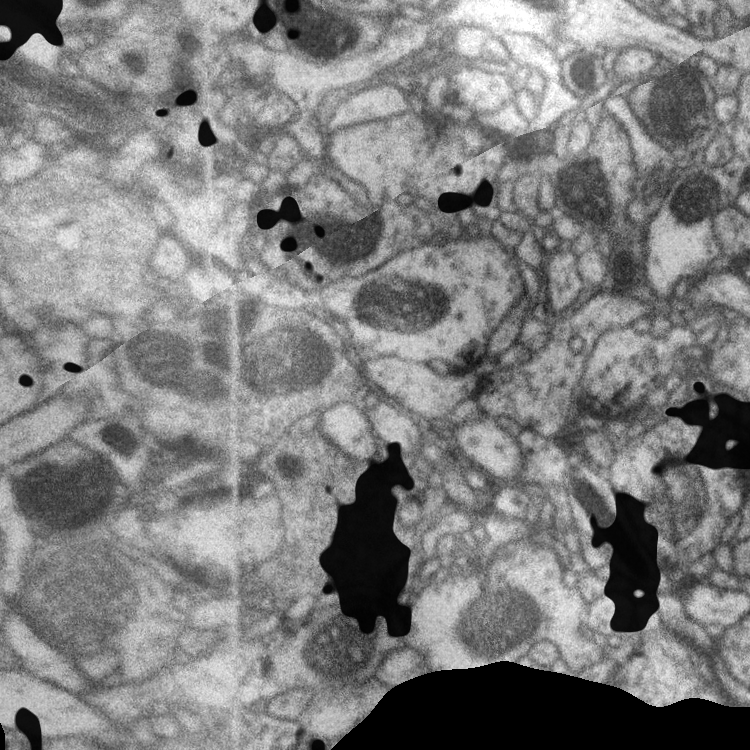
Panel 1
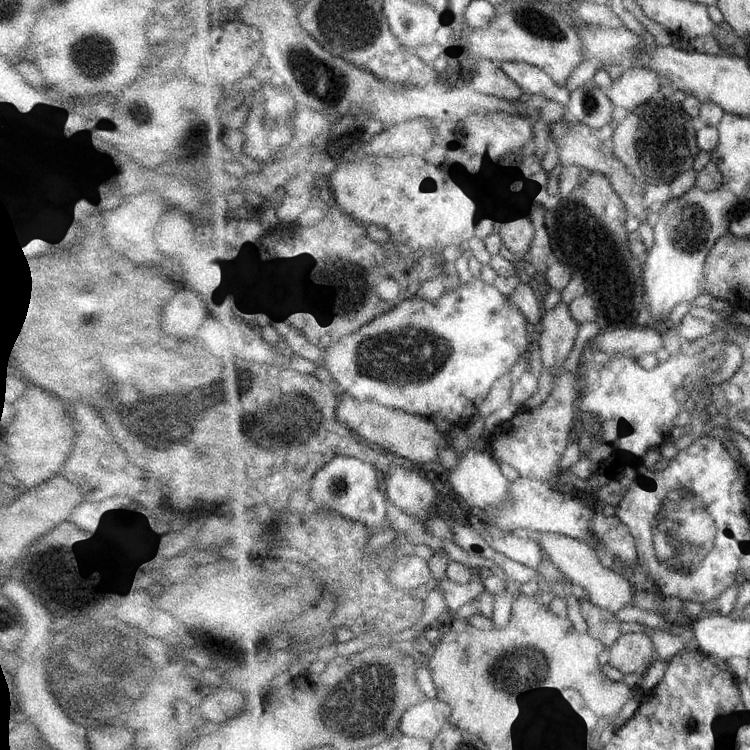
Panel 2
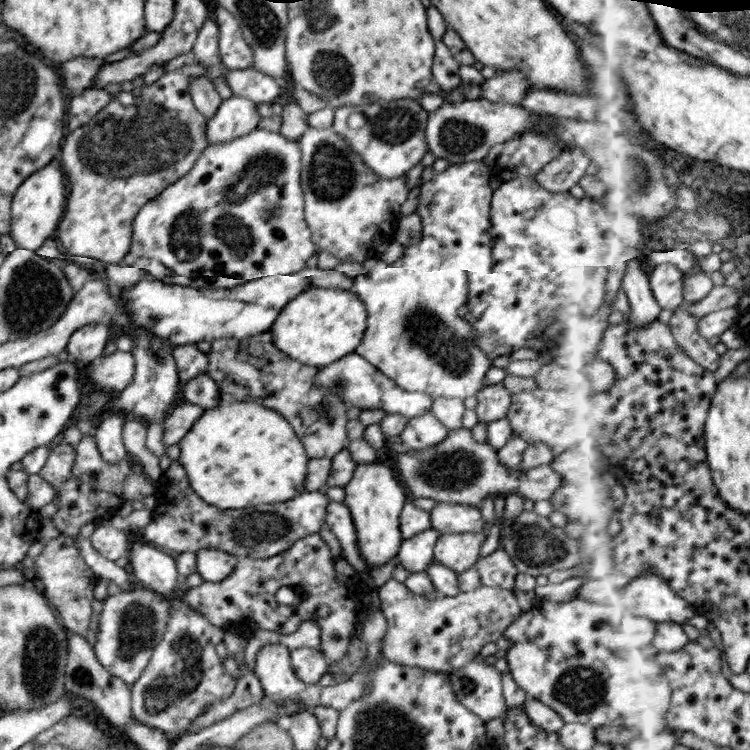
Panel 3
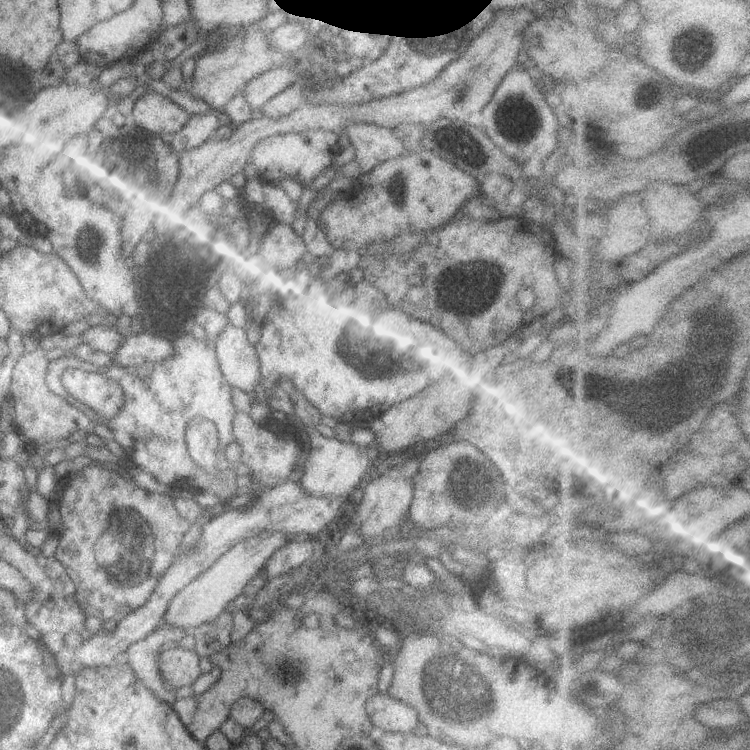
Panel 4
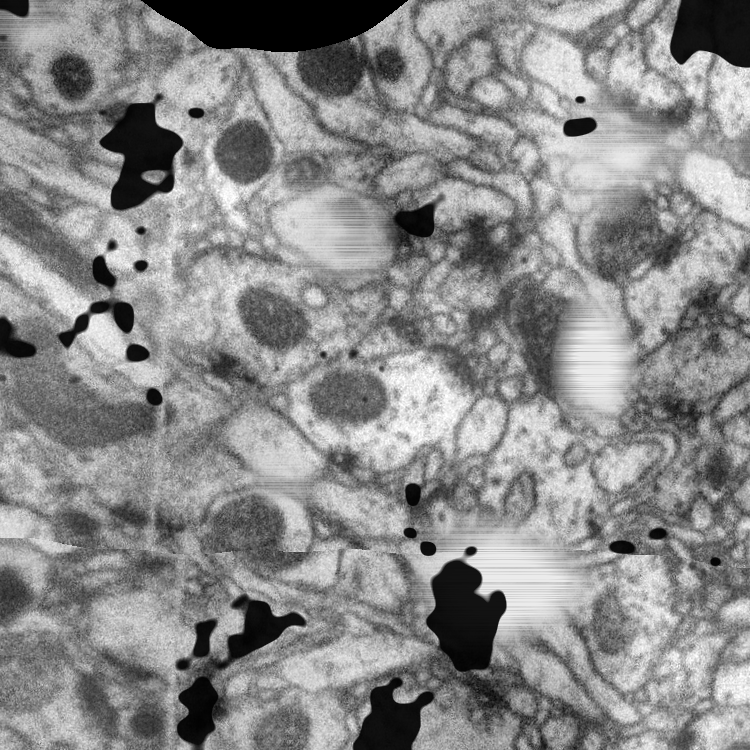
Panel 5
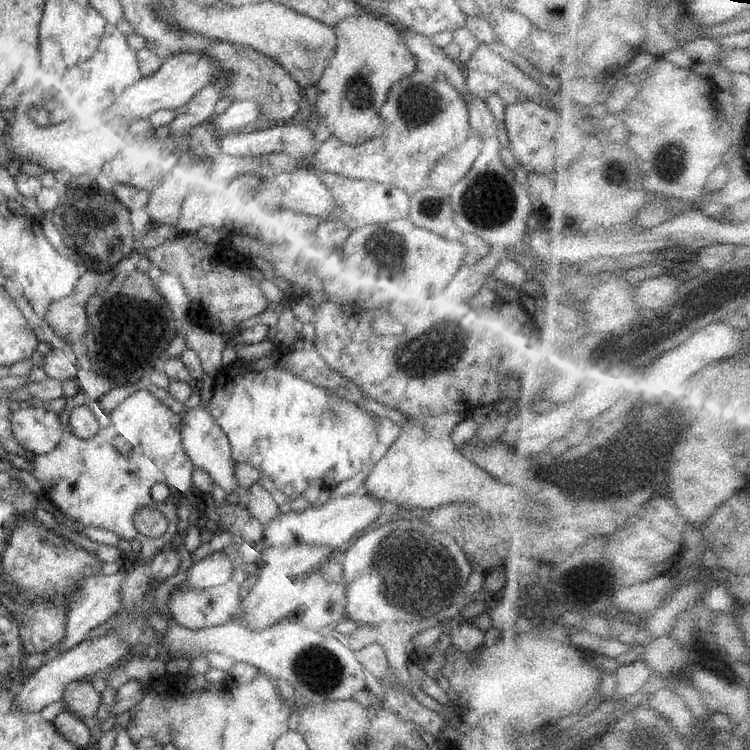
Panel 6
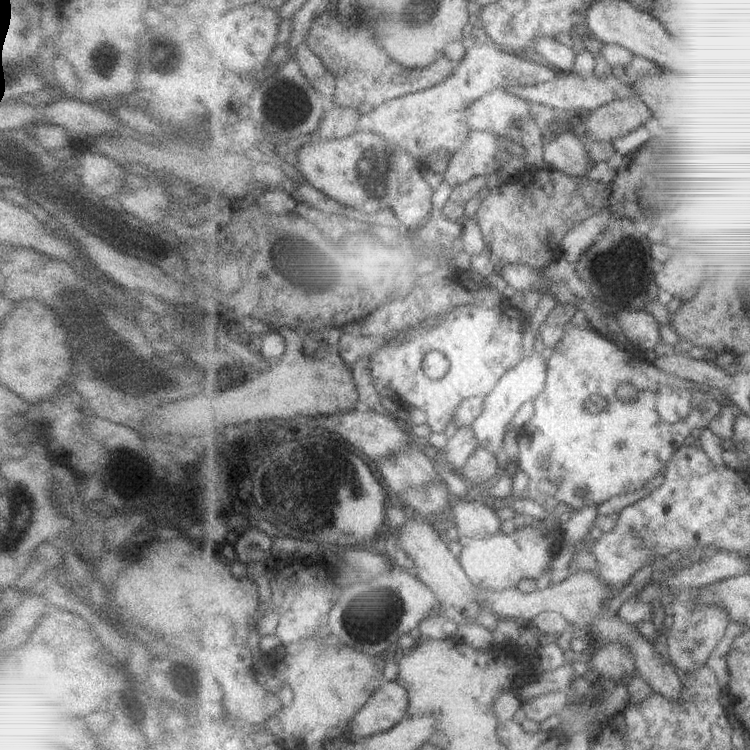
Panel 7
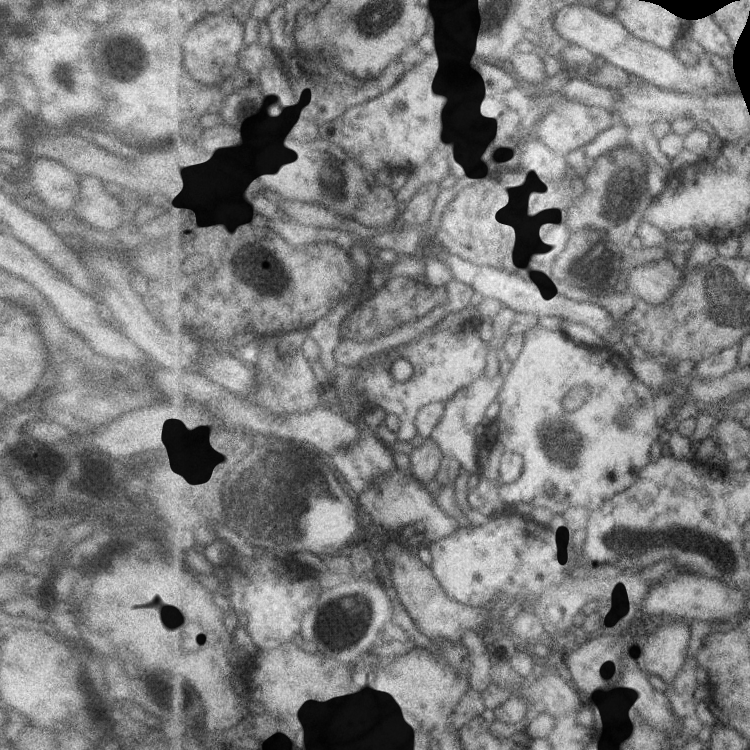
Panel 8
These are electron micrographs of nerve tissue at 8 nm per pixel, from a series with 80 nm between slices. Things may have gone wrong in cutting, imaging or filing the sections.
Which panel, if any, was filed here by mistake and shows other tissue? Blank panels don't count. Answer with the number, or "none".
3

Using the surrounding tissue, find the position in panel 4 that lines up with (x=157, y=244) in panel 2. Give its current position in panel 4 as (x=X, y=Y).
(x=643, y=233)

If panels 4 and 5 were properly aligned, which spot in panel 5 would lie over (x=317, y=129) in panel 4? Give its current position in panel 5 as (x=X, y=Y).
(x=440, y=175)

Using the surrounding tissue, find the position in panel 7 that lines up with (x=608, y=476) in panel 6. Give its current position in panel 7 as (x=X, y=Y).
(x=121, y=376)

